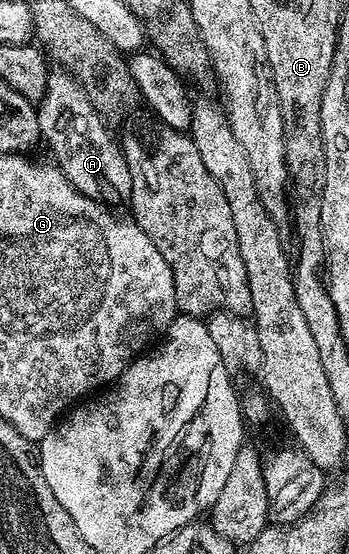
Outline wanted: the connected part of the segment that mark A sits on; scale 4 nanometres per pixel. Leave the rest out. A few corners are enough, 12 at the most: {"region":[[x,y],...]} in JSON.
{"region":[[48,72],[42,140],[72,187],[126,206],[126,152],[77,79]]}

